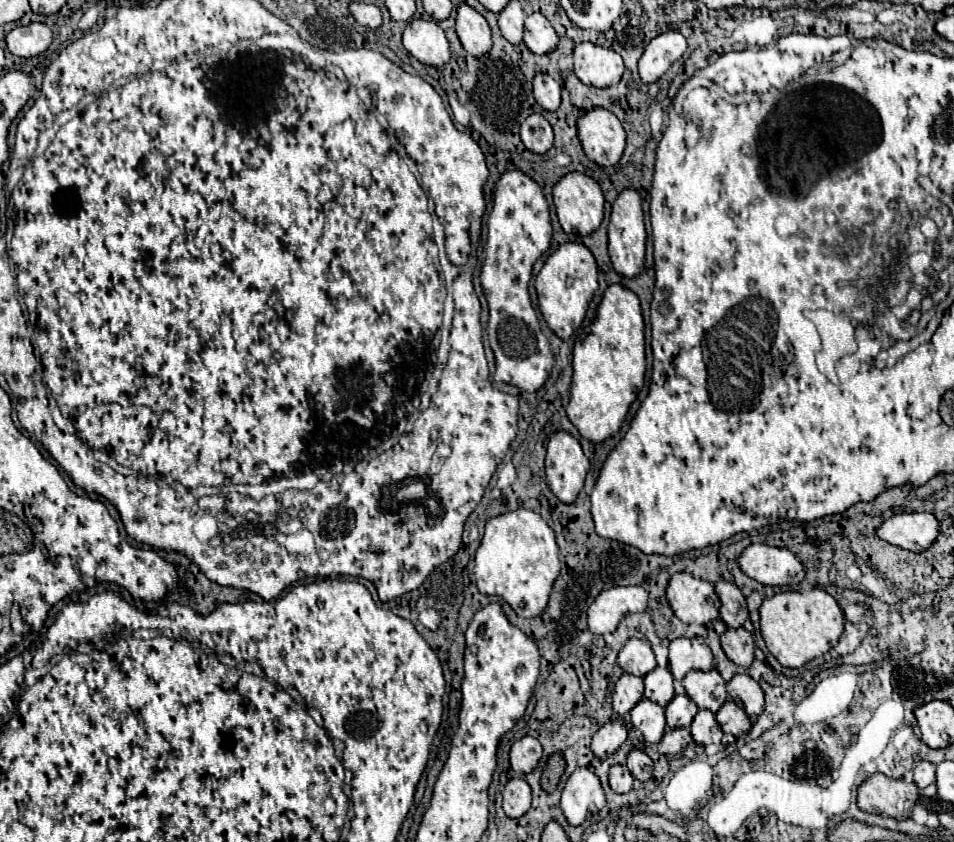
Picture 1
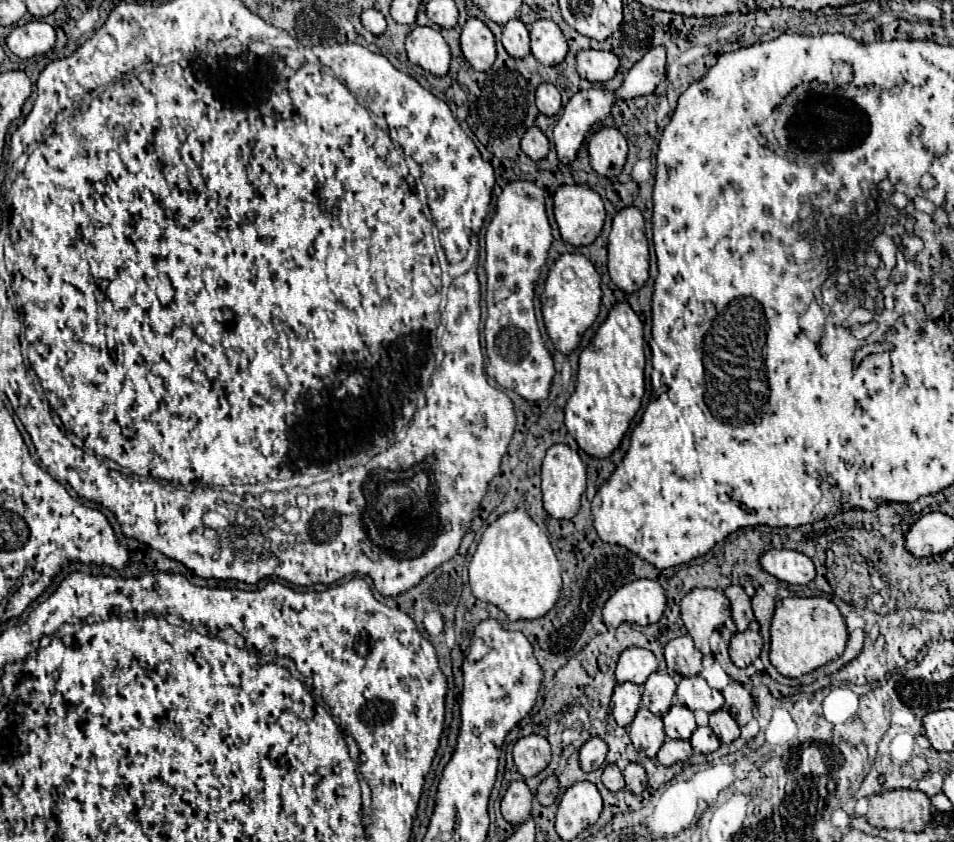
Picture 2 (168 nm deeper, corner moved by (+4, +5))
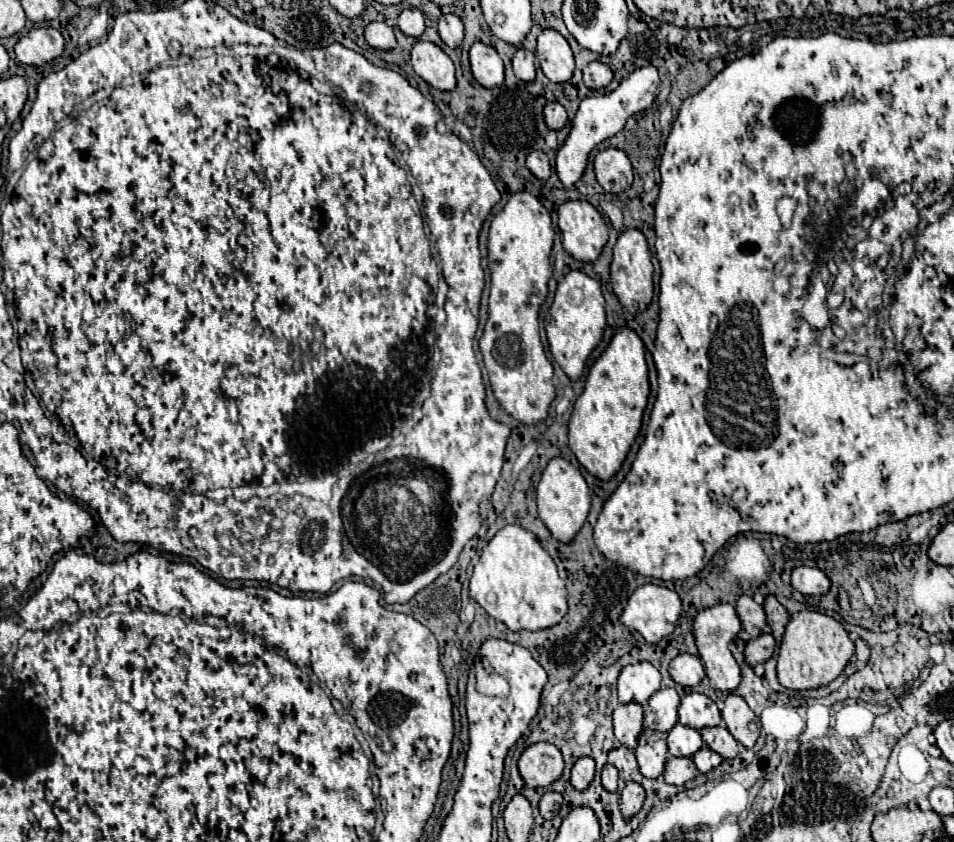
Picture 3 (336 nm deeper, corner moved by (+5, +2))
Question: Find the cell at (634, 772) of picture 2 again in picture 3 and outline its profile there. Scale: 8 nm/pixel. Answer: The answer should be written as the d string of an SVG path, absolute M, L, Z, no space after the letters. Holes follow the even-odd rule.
M625 783L623 791L621 791L621 815L625 821L633 819L639 811L641 805L645 801L645 789L639 783Z

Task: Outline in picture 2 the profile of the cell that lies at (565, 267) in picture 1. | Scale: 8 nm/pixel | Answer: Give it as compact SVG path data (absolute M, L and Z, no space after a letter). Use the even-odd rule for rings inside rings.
M566 252L550 266L540 302L544 324L556 350L560 350L562 354L570 354L578 346L580 336L592 326L600 312L600 298L600 274L584 254Z

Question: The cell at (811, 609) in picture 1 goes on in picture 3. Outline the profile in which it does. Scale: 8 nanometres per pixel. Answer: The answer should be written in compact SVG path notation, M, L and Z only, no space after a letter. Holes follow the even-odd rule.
M801 611L791 617L777 657L779 683L793 691L817 689L837 679L853 659L855 645L839 621L817 611Z

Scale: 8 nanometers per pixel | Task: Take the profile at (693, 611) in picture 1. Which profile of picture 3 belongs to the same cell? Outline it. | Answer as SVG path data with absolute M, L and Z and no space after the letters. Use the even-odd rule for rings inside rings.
M719 603L715 607L709 607L707 611L699 611L699 615L695 617L693 635L695 635L695 641L697 641L699 655L705 661L707 677L709 677L713 689L733 693L741 683L741 669L739 669L731 649L729 649L729 645L735 641L739 631L741 631L741 621L737 617L735 607L729 605L729 603Z

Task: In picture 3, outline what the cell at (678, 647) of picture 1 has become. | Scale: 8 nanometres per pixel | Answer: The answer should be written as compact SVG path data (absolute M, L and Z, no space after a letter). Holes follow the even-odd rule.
M681 653L679 657L675 657L669 665L669 673L673 681L683 687L695 687L705 677L699 657L689 655L689 653Z

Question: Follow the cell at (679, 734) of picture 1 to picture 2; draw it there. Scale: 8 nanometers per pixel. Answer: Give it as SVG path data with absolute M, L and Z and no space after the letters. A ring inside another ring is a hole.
M666 738L662 748L658 750L656 758L662 766L672 766L674 762L690 758L690 754L692 754L690 740L670 740L670 738Z

